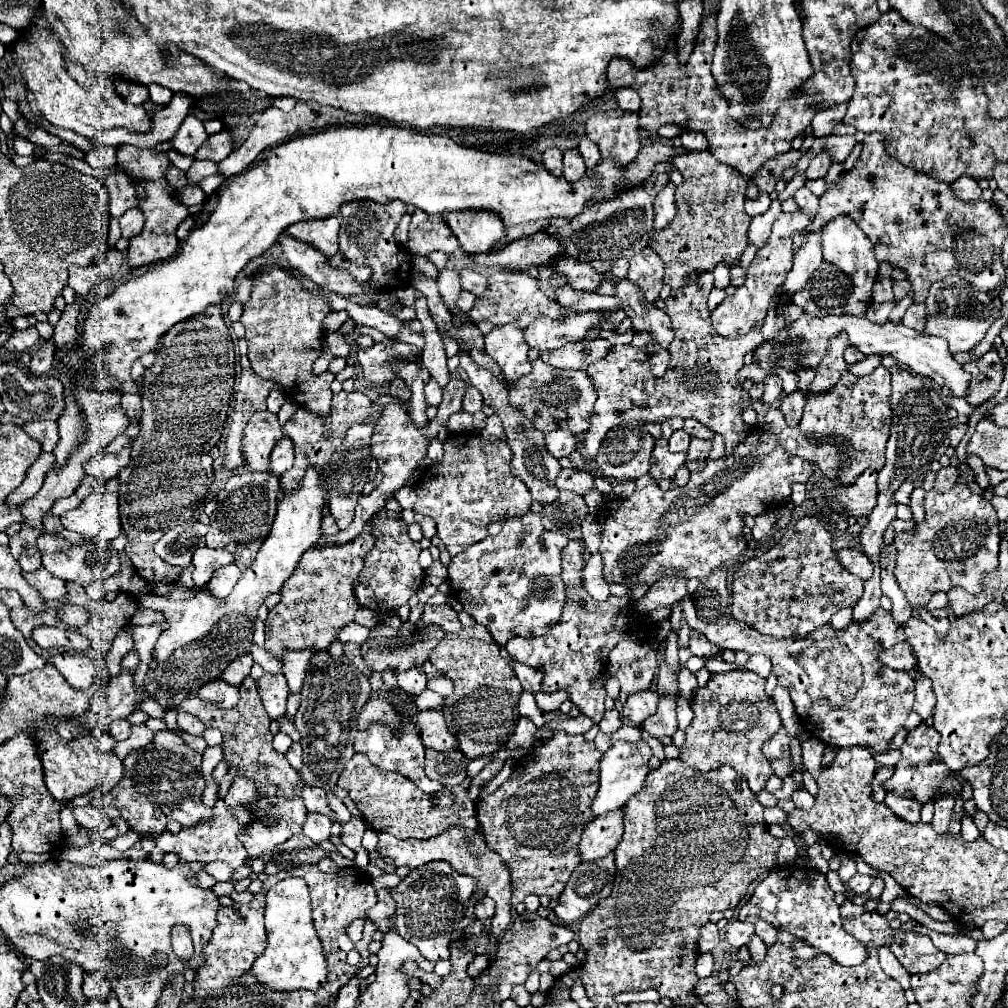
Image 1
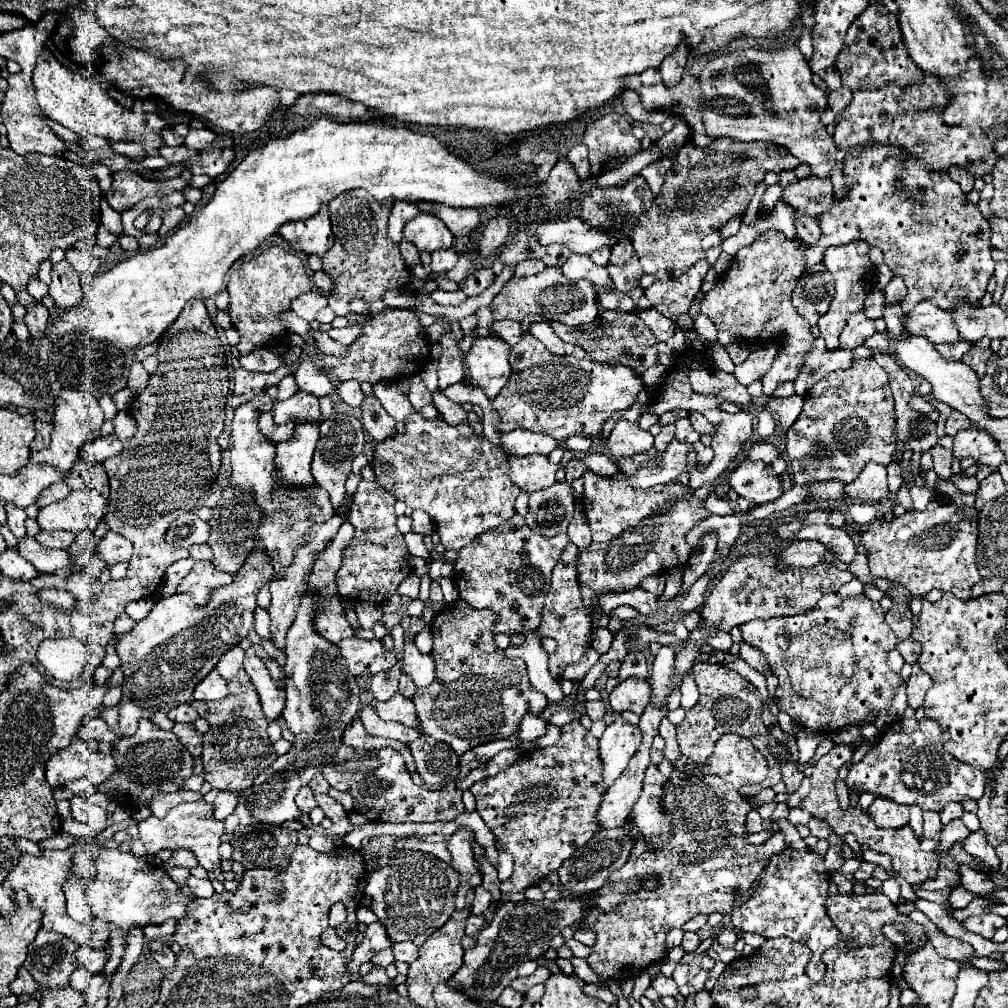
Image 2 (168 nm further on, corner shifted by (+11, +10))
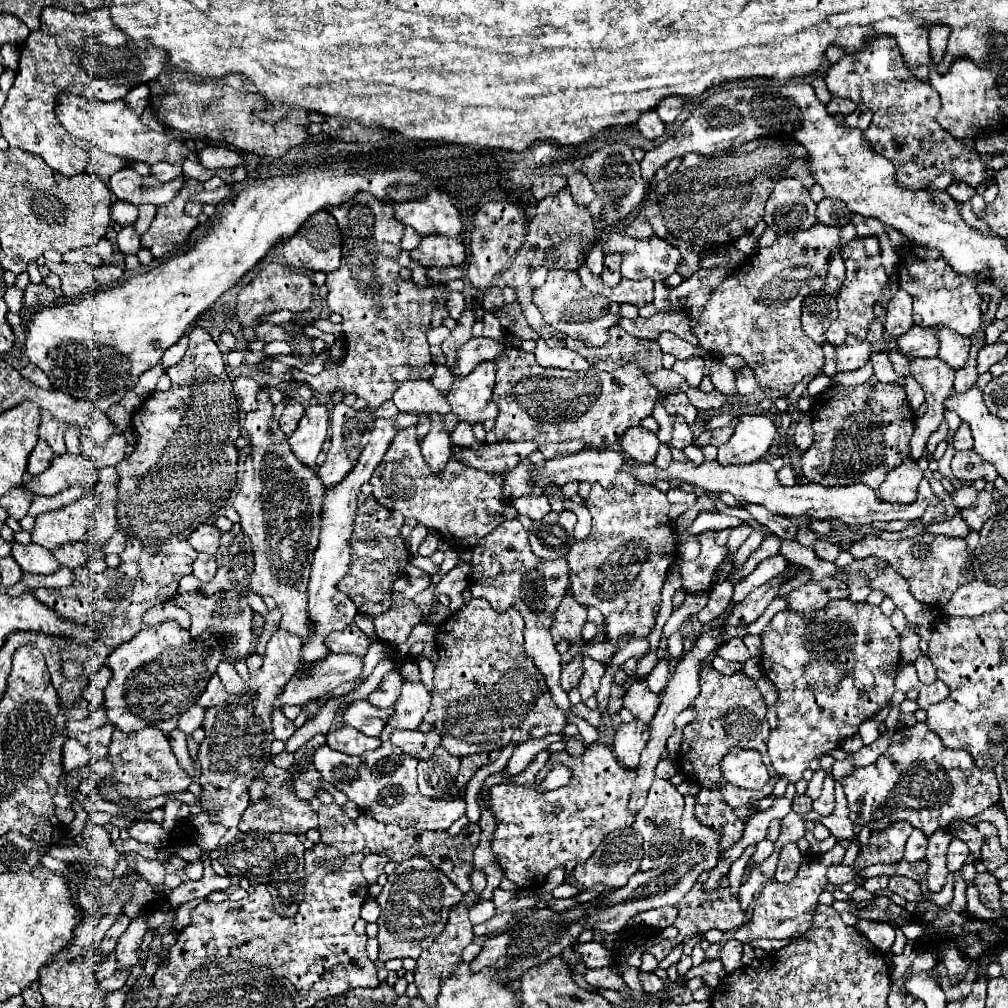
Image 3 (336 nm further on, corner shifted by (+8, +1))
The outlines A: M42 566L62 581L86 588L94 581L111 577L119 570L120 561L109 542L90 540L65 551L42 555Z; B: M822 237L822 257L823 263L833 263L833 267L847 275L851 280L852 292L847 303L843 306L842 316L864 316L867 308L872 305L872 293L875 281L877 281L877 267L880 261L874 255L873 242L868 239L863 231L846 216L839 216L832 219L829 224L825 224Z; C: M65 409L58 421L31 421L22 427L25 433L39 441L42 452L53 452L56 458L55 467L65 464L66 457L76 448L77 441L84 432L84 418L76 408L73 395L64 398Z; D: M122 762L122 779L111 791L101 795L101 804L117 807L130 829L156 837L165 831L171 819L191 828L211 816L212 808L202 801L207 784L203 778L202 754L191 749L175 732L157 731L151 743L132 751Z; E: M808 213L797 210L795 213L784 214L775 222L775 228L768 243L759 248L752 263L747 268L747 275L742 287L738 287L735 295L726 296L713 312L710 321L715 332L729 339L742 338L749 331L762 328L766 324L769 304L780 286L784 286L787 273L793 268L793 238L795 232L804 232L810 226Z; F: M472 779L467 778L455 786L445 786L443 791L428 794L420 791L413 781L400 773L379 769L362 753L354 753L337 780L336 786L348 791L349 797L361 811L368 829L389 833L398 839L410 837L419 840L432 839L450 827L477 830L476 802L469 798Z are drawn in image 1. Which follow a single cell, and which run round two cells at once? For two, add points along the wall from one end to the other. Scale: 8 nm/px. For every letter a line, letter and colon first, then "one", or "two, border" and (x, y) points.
A: one
B: one
C: two, border (56, 422), (59, 440), (54, 446), (53, 451)
D: one
E: one
F: one

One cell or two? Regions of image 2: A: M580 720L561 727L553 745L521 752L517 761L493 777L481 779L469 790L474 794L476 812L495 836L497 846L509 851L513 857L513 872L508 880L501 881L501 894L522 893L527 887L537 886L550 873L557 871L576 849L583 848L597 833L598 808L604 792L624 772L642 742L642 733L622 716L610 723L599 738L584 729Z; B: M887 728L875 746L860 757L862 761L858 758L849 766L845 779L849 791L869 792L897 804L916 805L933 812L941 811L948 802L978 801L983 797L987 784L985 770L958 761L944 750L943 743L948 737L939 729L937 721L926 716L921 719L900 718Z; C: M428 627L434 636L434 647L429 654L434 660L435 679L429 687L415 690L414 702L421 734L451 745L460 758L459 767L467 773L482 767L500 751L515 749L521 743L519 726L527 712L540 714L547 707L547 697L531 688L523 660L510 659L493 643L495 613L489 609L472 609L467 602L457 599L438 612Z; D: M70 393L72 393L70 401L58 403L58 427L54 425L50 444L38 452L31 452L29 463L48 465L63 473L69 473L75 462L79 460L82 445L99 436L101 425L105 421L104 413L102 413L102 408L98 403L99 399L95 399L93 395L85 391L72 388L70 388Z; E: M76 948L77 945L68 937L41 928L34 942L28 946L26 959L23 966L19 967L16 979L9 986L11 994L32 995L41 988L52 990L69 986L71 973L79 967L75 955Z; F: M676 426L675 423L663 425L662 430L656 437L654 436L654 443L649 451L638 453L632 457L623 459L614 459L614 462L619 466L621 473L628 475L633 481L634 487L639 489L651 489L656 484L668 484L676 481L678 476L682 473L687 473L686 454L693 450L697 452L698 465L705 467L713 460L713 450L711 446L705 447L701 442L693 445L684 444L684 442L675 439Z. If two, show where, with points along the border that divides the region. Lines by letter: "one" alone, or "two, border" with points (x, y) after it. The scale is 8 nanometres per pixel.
A: two, border (599, 738), (597, 741), (597, 752), (601, 764), (602, 782), (606, 788)
B: one
C: two, border (518, 730), (503, 739), (494, 739), (478, 744), (459, 756)
D: one
E: two, border (22, 966), (31, 977), (40, 988)
F: two, border (674, 437), (661, 450), (652, 446)

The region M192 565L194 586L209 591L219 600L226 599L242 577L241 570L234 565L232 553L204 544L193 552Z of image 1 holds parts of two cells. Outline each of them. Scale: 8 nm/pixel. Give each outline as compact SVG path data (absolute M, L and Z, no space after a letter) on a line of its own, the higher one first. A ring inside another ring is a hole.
M204 544L196 548L192 558L194 586L198 589L204 587L216 569L229 564L234 564L234 558L227 550L210 548Z
M234 564L219 567L213 572L211 580L208 580L204 587L199 588L202 591L209 591L215 599L226 599L232 590L236 587L239 577L242 577L241 570Z

